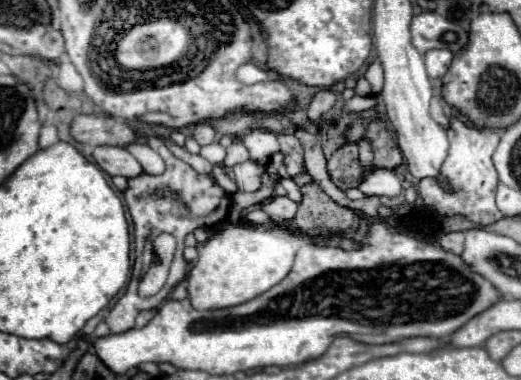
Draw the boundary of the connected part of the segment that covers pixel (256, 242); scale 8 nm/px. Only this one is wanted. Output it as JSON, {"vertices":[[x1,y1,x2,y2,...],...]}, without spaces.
{"vertices":[[223,222,221,236,207,240,199,248,199,260,189,272,189,300,197,310,229,308,261,296,279,284,291,270,297,244,281,230,245,228]]}

